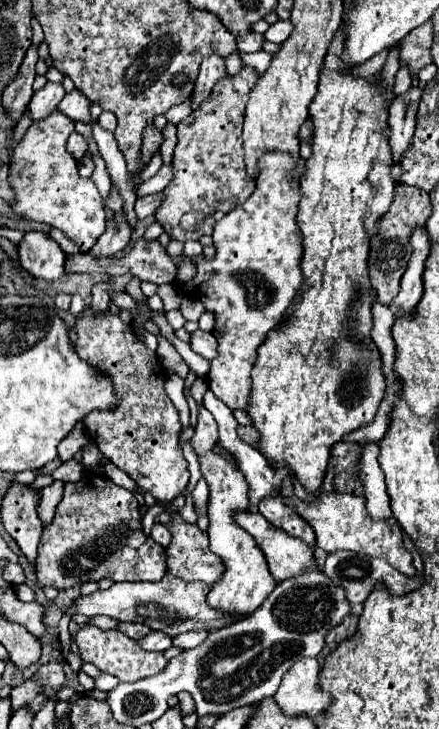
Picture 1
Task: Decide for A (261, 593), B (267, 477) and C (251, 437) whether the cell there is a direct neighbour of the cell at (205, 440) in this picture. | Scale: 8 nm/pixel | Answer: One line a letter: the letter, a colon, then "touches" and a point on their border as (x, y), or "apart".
A: touches (207, 449)
B: touches (216, 423)
C: apart

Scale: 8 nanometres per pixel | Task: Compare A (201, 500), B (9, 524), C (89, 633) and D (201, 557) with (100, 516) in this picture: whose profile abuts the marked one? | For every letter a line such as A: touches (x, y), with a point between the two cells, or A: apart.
A: apart
B: touches (38, 546)
C: apart
D: touches (166, 560)

